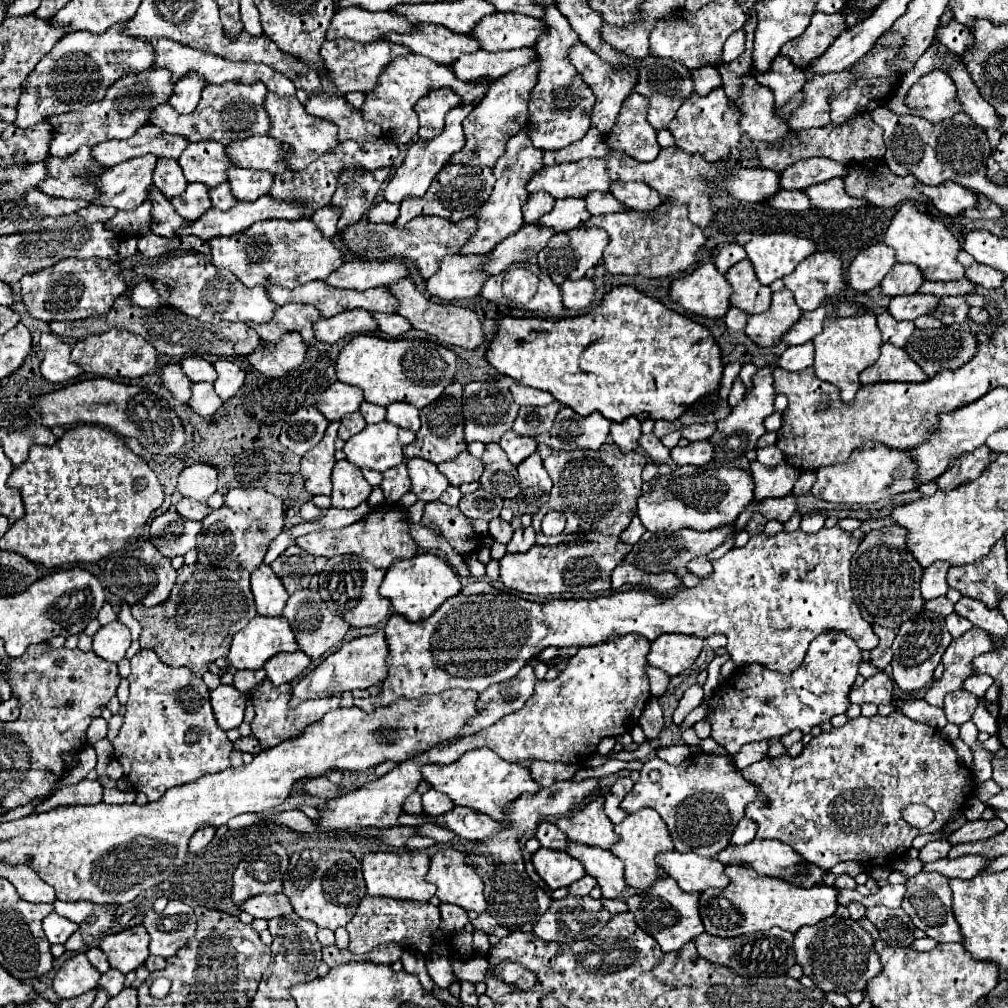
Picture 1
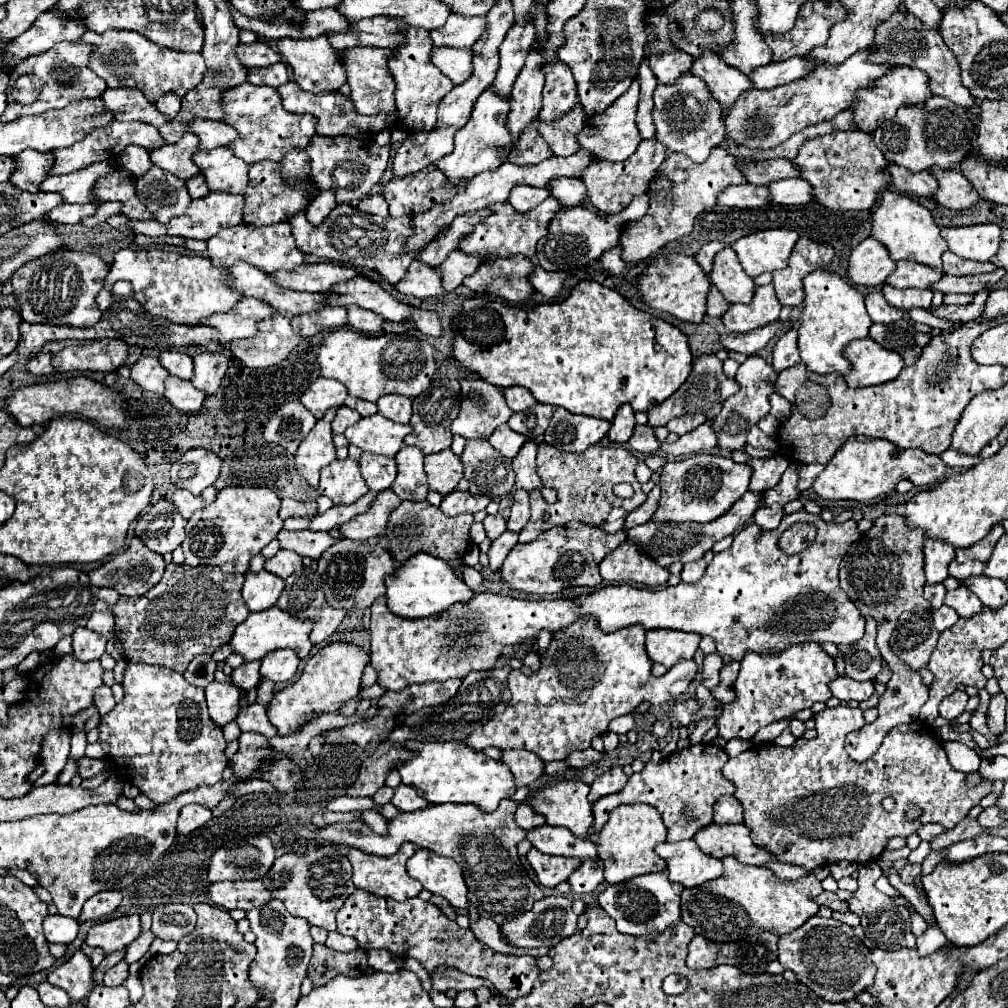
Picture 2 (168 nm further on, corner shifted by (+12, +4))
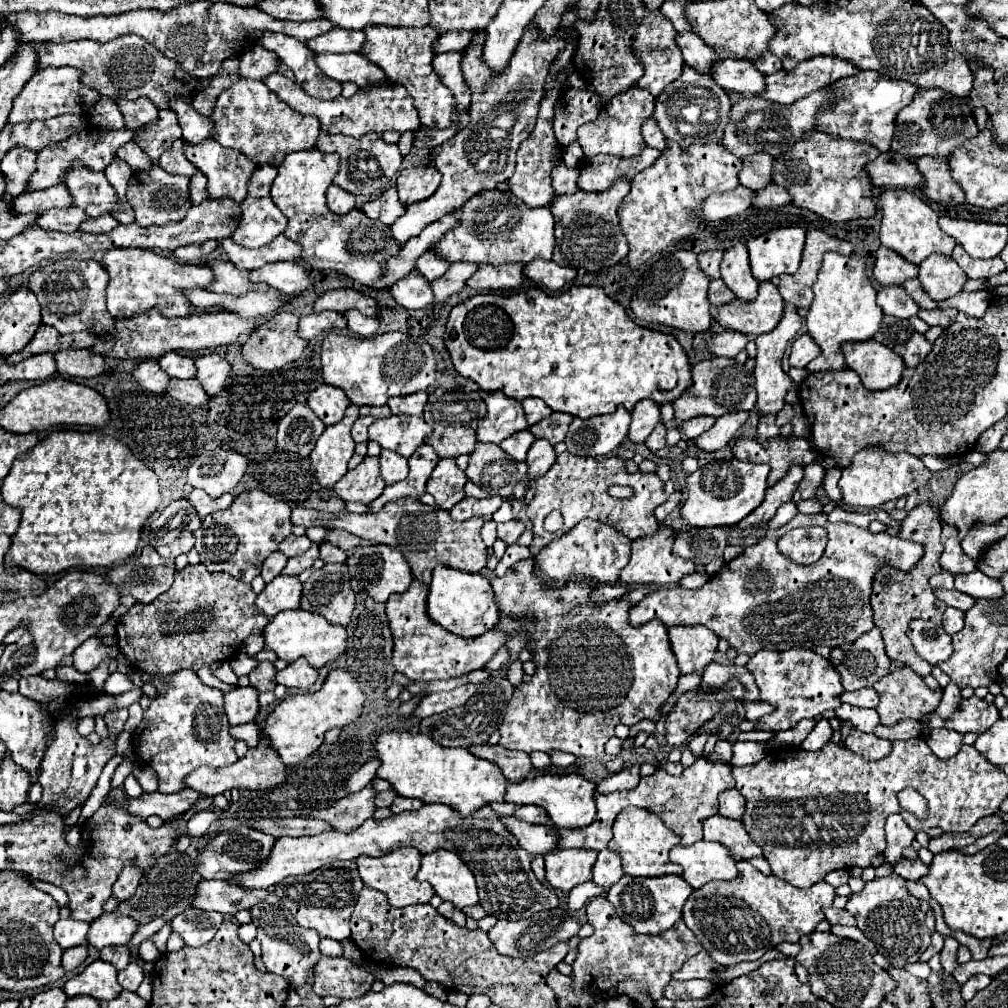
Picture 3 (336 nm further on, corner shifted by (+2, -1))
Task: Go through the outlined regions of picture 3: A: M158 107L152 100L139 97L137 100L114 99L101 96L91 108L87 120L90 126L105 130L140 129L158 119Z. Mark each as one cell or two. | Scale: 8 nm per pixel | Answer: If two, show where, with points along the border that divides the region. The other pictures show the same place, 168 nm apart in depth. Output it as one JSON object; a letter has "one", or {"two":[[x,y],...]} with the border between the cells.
{"A":{"two":[[116,99],[116,104],[121,111],[126,127]]}}

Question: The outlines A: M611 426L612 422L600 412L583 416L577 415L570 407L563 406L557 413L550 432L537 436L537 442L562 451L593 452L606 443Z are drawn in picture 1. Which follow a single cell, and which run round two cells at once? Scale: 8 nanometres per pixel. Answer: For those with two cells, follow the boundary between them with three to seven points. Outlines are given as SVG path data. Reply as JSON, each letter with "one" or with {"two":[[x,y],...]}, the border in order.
{"A":"one"}

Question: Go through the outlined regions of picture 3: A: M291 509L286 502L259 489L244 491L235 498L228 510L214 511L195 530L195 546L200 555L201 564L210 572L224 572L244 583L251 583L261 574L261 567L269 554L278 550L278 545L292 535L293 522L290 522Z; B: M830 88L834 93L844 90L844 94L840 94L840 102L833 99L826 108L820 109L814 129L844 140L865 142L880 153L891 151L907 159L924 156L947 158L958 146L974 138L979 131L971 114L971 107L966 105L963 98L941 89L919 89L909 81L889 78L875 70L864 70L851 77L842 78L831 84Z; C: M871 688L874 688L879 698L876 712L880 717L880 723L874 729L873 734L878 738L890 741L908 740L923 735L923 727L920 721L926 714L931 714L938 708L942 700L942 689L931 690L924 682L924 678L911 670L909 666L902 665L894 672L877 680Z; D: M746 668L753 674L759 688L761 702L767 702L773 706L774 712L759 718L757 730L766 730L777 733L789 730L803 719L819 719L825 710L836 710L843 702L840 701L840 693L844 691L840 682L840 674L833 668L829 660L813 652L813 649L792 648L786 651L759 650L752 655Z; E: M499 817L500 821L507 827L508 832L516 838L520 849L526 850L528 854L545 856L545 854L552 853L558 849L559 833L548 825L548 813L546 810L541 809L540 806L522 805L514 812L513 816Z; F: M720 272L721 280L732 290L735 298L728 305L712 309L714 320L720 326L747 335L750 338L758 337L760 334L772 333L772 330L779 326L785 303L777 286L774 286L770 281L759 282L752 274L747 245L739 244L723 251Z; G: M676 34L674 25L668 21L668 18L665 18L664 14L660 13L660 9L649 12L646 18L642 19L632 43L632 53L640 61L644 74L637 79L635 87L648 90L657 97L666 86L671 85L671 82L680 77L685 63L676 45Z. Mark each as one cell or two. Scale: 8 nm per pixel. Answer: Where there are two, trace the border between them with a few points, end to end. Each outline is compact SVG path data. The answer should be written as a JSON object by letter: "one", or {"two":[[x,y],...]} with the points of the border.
{"A":"one","B":{"two":[[919,89],[913,94],[911,101],[894,118],[890,150]]},"C":{"two":[[919,722],[908,718],[890,726],[879,724]]},"D":"one","E":{"two":[[513,816],[523,821],[547,825]]},"F":{"two":[[759,282],[757,294],[751,300],[746,301],[741,298],[735,298]]},"G":"one"}

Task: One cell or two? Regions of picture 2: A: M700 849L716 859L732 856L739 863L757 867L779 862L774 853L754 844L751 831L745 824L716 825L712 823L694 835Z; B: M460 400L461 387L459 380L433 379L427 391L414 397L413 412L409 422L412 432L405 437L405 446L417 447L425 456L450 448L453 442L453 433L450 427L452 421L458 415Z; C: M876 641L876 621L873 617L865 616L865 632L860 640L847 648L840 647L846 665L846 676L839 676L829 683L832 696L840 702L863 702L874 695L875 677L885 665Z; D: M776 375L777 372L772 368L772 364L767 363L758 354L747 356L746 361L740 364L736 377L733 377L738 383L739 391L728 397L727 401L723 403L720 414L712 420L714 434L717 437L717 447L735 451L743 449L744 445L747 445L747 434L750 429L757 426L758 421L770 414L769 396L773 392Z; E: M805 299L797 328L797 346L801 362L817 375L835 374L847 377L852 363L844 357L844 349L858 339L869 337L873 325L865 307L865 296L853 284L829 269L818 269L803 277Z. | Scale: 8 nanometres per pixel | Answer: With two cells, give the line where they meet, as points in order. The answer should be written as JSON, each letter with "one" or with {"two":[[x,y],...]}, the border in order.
{"A":"one","B":"one","C":{"two":[[845,676],[856,680],[874,679]]},"D":"one","E":"one"}

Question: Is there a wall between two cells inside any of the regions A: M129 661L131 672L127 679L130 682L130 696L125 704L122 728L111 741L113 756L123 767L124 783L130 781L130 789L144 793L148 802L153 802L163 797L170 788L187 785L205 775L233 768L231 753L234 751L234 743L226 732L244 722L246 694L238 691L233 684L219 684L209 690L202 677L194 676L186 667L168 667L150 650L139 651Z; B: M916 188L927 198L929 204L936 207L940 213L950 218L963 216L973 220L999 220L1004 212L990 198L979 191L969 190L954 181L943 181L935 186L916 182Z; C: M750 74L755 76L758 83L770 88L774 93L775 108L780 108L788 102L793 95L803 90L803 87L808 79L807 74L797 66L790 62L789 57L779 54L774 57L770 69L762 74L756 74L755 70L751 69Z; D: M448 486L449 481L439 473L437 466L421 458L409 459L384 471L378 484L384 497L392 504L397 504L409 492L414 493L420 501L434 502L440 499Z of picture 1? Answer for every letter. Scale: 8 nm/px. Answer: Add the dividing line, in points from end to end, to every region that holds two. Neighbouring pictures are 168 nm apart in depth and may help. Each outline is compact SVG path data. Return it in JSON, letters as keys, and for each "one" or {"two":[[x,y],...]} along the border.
{"A":{"two":[[210,690],[209,699],[215,721],[225,732]]},"B":{"two":[[973,191],[977,199],[976,204],[965,208],[962,211],[963,213]]},"C":"one","D":{"two":[[406,461],[406,469],[410,479],[410,491]]}}

